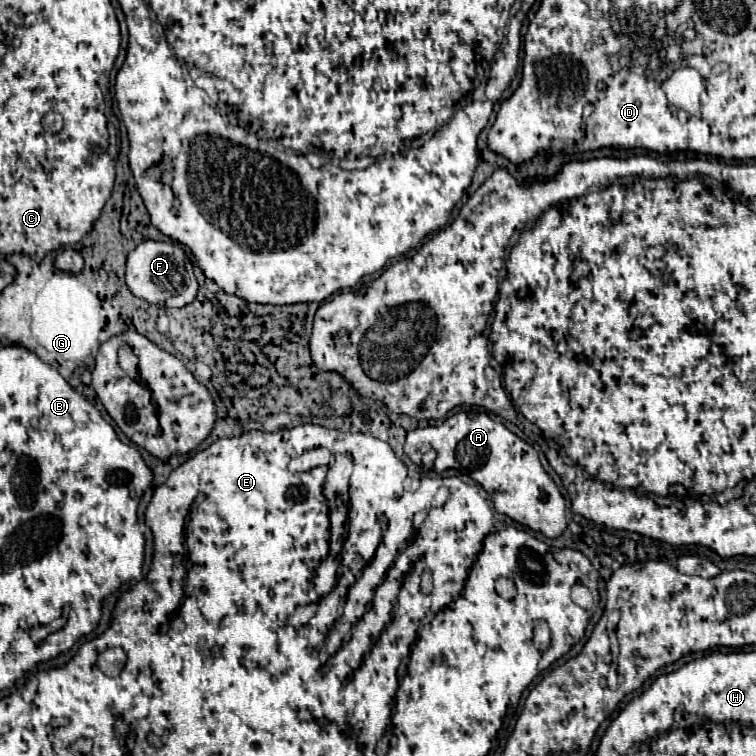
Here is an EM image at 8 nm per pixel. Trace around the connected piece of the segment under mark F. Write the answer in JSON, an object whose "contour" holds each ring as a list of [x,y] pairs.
{"contour":[[[146,240],[138,244],[128,254],[126,284],[134,296],[166,308],[184,308],[186,304],[194,302],[198,294],[198,282],[192,272],[192,262],[188,260],[186,252],[180,248],[180,244],[172,244],[172,242]]]}

